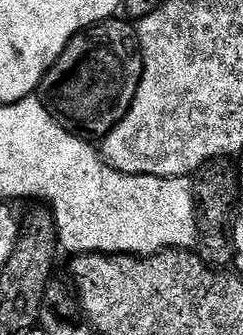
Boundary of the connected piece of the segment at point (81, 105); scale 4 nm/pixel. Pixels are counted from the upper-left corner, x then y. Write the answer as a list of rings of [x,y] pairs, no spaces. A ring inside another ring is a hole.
[[[114,17],[82,31],[65,46],[57,64],[41,82],[39,95],[45,108],[67,130],[85,137],[104,137],[131,109],[142,77],[143,57],[137,28],[124,18]]]

